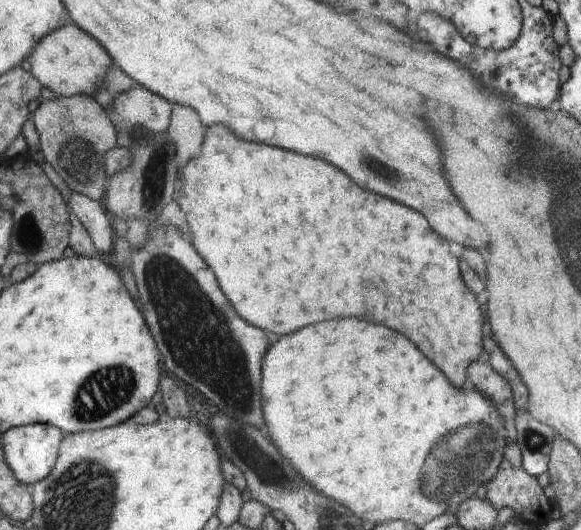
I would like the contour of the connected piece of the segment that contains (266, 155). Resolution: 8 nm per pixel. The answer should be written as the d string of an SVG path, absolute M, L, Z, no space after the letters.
M223 126L207 128L207 138L203 142L203 154L195 160L188 162L182 171L185 176L183 184L183 194L177 199L179 208L185 212L188 226L193 233L193 246L199 253L199 256L207 263L207 266L217 277L219 288L227 296L227 300L233 304L233 308L239 312L243 320L247 320L253 326L259 326L269 332L277 334L289 334L295 332L303 326L323 322L323 320L333 320L333 318L361 318L361 320L373 320L375 324L385 324L387 328L407 336L423 356L431 360L435 368L441 370L441 374L456 388L463 389L466 387L468 377L466 370L471 363L483 359L485 352L482 349L483 334L483 312L484 306L477 304L475 294L463 284L461 274L459 274L459 260L451 256L449 252L449 242L437 236L425 216L419 212L387 200L383 196L377 196L373 192L365 192L359 188L349 176L345 176L341 170L335 166L311 158L311 156L301 156L295 152L279 150L279 148L269 148L263 144L249 144L243 142Z

